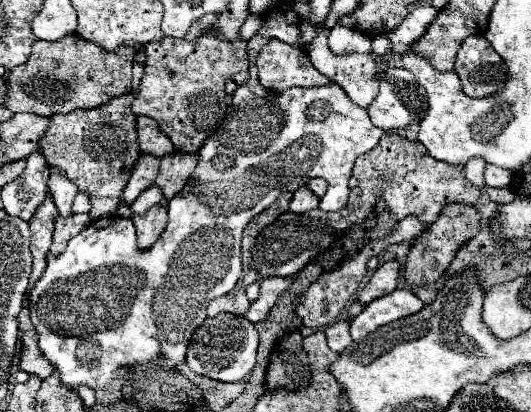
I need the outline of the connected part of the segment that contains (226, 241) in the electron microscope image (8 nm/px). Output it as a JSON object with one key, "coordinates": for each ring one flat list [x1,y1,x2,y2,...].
{"coordinates":[[250,64,248,68,248,80,244,84,240,84,234,94,232,94,232,104,228,106,228,116,224,116,222,124,218,126,218,130,202,144,200,152,198,152,198,166,196,166,196,172,194,172,194,180,200,180,200,182,206,182,212,190,208,190,210,194,206,196,196,196,192,192,186,192,186,194,178,194,174,196,170,202,168,202,168,224,162,232,162,236,156,240,156,244,152,244,148,250,140,250,137,247,137,236,135,232,135,226,130,218,120,218,120,216,112,216,112,218,100,218,100,220,92,220,90,226,86,226,78,236,74,236,68,244,68,248,62,252,62,254,48,254,48,268,44,272,44,276,36,282,34,290,30,292,30,318,32,318,32,324,40,336,40,350,44,354,44,358,54,364,60,372,60,378,66,386,70,388,78,388,80,384,86,384,94,390,98,388,104,388,112,374,118,370,118,368,126,368,126,366,134,366,136,362,156,362,156,364,162,364,162,366,182,366,186,364,186,350,188,350,188,344,190,344,190,336,192,332,204,322,206,318,206,304,218,296,224,296,226,292,230,292,240,274,242,274,242,256,240,256,240,240,242,240,242,230,244,226,254,218,258,216,262,210,266,210,282,190,298,190,298,186,306,186,310,178,314,176,322,176,326,182,328,182,328,188,324,197,320,200,319,208,325,212,335,212,344,208,346,202,348,202,348,194,350,194,350,188,348,188,348,178,352,176,352,164,354,160,364,154,366,150,372,150,378,140,382,138,382,128,374,126,368,118,368,112,366,108,354,104,348,94,342,90,342,86,338,86,336,82,332,84,326,84,326,86,318,86,318,88,290,88,290,90,284,90,284,92,268,92,268,88,264,88,260,82,258,82,258,76,256,76,256,64]]}

